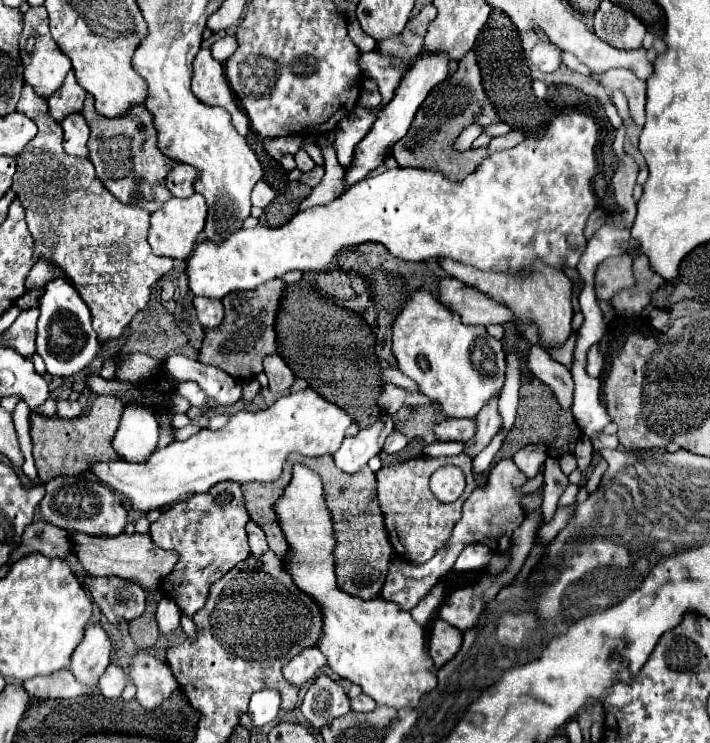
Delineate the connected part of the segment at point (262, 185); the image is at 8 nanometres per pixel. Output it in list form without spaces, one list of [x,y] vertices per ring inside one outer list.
[[[259,181],[251,193],[251,203],[253,207],[261,207],[265,209],[271,201],[275,199],[275,191],[265,183],[265,181]]]

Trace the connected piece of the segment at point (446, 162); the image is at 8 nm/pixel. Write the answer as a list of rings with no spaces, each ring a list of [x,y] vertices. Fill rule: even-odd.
[[[469,51],[461,63],[459,69],[445,79],[445,83],[437,85],[427,99],[421,103],[405,139],[397,141],[393,147],[393,155],[395,161],[399,163],[399,167],[417,167],[417,169],[435,169],[441,171],[443,175],[447,175],[447,179],[459,181],[459,173],[467,175],[469,171],[475,169],[477,161],[487,157],[493,151],[501,151],[501,149],[509,149],[513,145],[493,145],[493,147],[481,147],[475,151],[467,151],[467,153],[457,153],[451,151],[451,143],[455,141],[455,137],[473,121],[473,115],[481,111],[481,103],[483,103],[483,85],[481,85],[481,73],[475,61],[473,51]]]

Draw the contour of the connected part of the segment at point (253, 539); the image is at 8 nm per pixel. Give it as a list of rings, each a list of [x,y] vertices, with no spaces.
[[[249,521],[247,523],[247,533],[249,533],[249,545],[251,545],[251,555],[253,557],[261,557],[263,551],[267,551],[267,539],[265,539],[265,533],[253,523]]]

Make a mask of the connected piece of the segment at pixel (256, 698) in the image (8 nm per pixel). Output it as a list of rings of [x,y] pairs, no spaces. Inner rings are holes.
[[[257,691],[251,695],[251,703],[249,703],[249,717],[253,721],[255,727],[265,727],[271,725],[277,715],[279,715],[279,695],[277,691]]]

